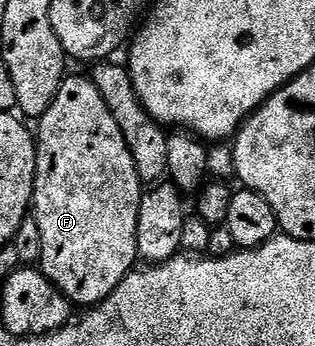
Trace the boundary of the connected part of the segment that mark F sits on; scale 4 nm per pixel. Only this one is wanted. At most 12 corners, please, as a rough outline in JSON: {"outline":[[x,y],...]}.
{"outline":[[91,77],[38,119],[43,274],[80,308],[137,265],[134,156]]}

